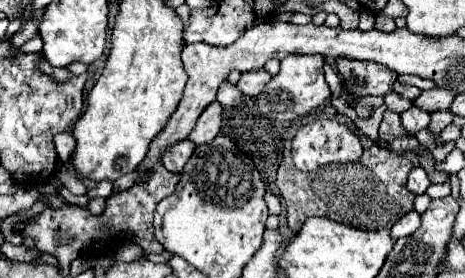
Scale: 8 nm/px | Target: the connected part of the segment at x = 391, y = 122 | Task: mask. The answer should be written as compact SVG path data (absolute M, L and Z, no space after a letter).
M386 109L384 119L380 123L380 137L386 139L386 141L392 141L394 137L400 137L400 135L408 135L406 129L402 127L402 123L400 123L400 115Z

